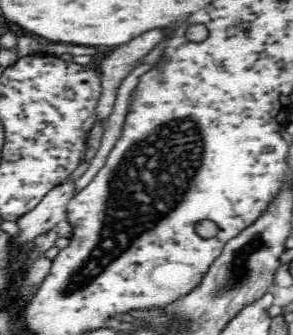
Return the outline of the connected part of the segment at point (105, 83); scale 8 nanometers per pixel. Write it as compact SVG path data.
M150 31L130 41L128 45L116 48L101 61L102 95L96 107L96 119L104 118L106 123L107 117L112 113L116 90L121 81L134 69L136 61L143 58L156 43L160 43L160 39L162 39L162 31Z

